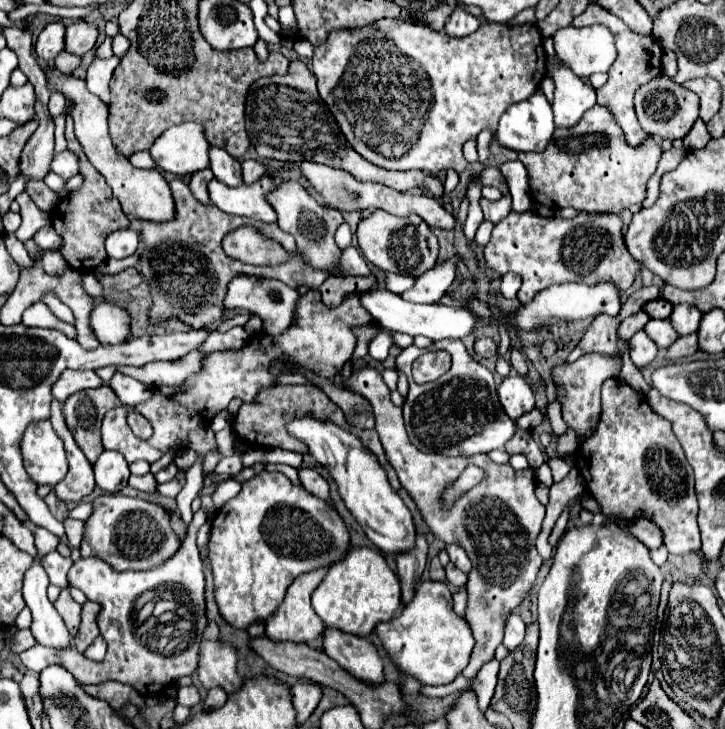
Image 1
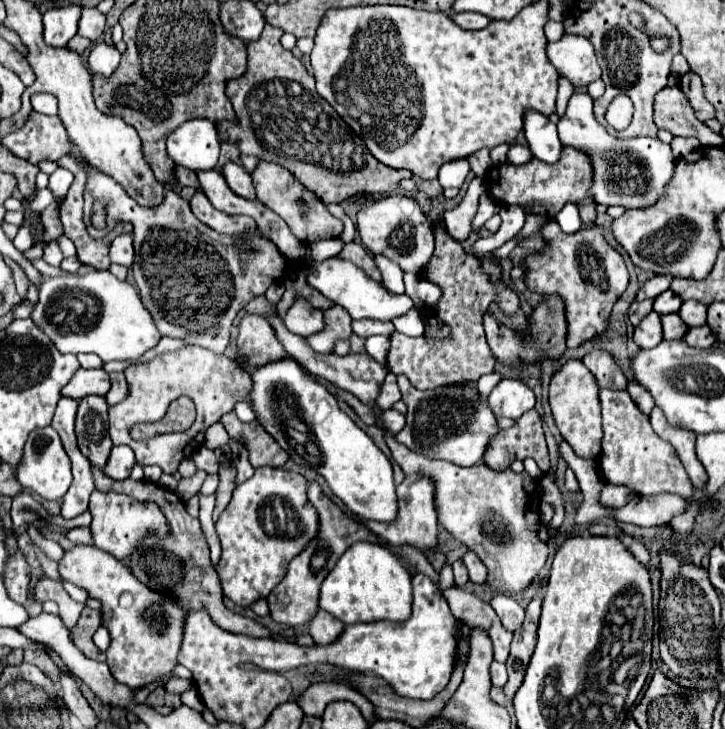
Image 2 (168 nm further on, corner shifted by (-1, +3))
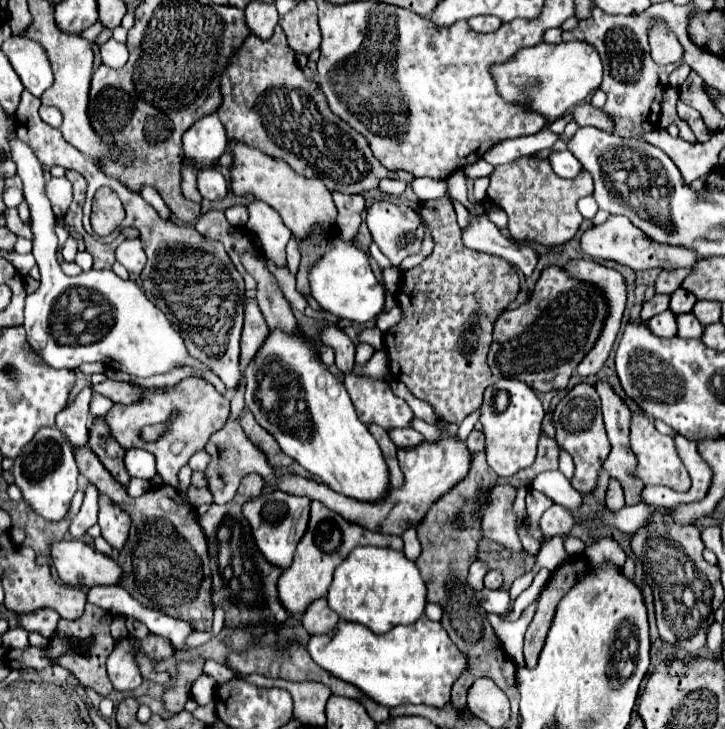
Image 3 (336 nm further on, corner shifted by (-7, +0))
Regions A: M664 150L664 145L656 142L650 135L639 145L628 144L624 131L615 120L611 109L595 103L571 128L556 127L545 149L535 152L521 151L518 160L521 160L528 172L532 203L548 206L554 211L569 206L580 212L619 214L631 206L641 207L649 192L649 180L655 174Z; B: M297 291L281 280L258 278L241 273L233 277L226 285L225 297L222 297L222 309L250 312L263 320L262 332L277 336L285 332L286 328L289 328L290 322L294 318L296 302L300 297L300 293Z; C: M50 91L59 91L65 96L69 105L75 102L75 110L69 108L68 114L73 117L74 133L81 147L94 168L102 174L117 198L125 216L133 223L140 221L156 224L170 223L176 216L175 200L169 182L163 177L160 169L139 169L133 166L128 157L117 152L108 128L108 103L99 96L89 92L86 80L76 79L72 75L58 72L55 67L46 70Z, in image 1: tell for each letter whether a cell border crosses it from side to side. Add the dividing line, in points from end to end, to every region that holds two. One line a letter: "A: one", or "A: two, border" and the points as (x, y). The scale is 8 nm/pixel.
A: one
B: one
C: one

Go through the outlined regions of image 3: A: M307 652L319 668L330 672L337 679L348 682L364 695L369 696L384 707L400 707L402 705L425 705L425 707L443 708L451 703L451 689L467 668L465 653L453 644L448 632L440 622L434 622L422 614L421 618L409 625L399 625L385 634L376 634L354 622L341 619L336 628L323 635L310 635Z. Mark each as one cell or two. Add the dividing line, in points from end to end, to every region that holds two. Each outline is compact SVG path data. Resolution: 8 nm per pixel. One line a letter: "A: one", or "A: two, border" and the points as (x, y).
A: one

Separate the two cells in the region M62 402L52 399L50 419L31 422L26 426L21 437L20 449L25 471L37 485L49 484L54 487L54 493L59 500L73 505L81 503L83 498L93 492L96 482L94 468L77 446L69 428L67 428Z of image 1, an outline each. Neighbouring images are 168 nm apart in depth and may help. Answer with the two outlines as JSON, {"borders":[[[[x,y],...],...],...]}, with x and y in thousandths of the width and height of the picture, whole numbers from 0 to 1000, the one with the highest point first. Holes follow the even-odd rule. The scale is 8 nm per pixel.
{"borders":[[[[72,547],[69,556],[69,578],[73,591],[87,605],[94,646],[79,665],[74,667],[74,676],[81,686],[101,693],[112,690],[114,683],[128,675],[132,661],[130,658],[130,642],[106,612],[95,587],[92,587],[87,567],[86,551]]],[[[69,575],[43,579],[29,599],[34,646],[51,665],[79,665],[94,646],[87,605],[73,591]]]]}

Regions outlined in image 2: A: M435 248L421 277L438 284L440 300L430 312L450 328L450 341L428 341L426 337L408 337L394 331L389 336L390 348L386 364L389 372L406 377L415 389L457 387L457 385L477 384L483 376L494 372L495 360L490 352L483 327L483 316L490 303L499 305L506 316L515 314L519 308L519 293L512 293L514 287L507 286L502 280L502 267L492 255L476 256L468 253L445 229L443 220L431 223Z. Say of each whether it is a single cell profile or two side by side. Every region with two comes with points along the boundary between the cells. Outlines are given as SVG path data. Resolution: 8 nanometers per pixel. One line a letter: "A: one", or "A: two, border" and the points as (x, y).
A: one

